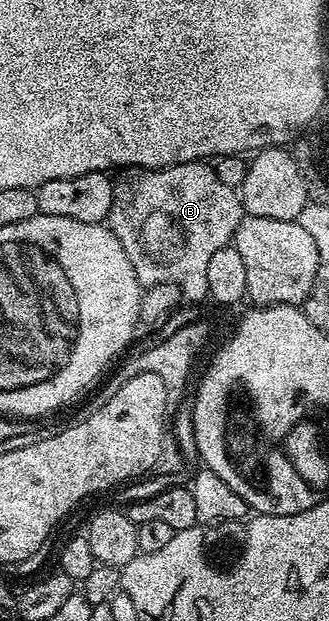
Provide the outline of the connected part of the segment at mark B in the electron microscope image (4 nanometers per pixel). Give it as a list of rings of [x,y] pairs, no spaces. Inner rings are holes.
[[[207,161],[158,169],[129,167],[120,170],[113,182],[113,205],[109,209],[106,222],[117,241],[121,241],[121,249],[125,249],[129,265],[133,265],[133,273],[137,273],[140,288],[172,283],[177,285],[177,289],[181,289],[184,300],[206,300],[208,293],[205,268],[209,266],[209,260],[213,258],[213,253],[217,253],[217,249],[228,246],[234,240],[237,225],[245,214],[240,192],[225,185],[225,181],[217,177],[214,166]]]

